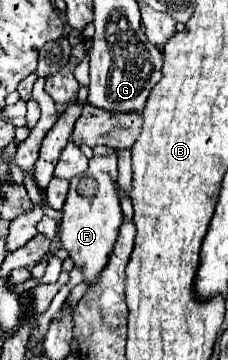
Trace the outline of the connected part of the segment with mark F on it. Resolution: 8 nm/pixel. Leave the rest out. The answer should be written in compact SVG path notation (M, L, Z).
M110 153L106 157L92 157L86 177L96 181L96 193L92 197L84 197L78 193L78 185L82 177L74 177L70 181L68 199L64 203L64 217L60 221L60 239L62 247L68 249L72 261L82 267L84 281L94 283L98 273L104 269L108 255L114 247L118 237L118 229L122 225L122 211L120 211L120 197L118 197L118 153Z

